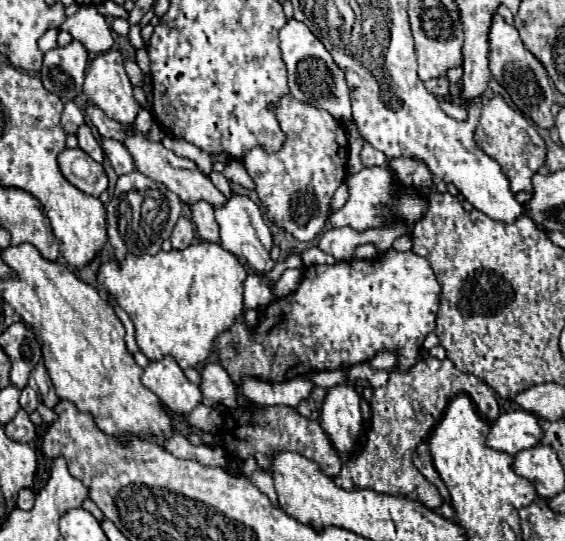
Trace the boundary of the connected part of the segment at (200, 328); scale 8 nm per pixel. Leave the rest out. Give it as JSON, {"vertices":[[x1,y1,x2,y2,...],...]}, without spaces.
{"vertices":[[200,241,184,251,160,251,158,255,142,255,134,257,128,255,120,265,112,259,100,267,98,281,104,289,108,289,110,295,116,297,118,305,130,315,136,327,136,341,140,351,150,361,160,361,166,355,172,355,182,369,188,367,200,367,212,353,214,341,220,333,228,331,238,317,244,313,244,279,246,279,246,267,232,255,230,251,224,251,216,243]]}

